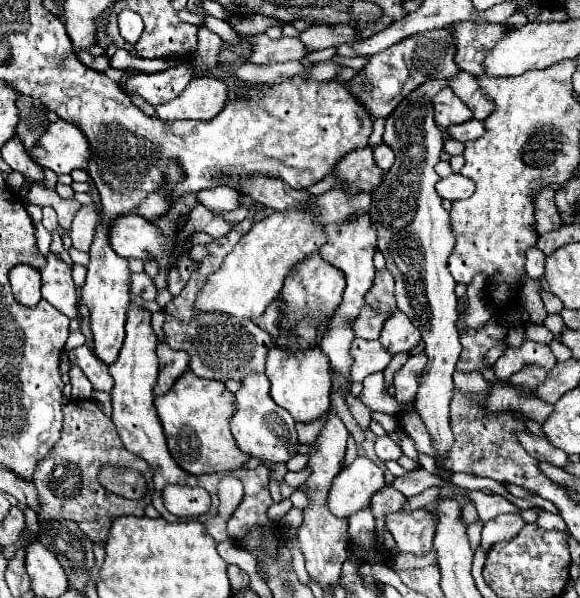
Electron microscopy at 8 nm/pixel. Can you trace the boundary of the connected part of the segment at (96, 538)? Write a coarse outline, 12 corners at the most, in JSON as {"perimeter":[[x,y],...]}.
{"perimeter":[[98,402],[62,406],[62,436],[36,464],[38,522],[72,520],[106,544],[120,516],[144,516],[98,482],[130,454]]}

